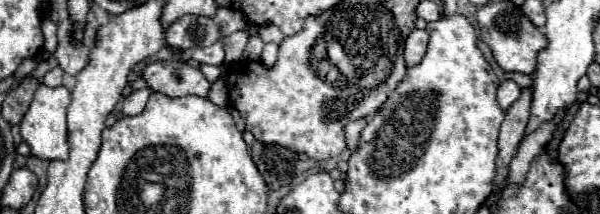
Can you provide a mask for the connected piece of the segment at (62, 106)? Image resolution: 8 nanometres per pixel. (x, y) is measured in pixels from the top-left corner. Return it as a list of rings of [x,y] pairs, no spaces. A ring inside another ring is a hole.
[[[43,82],[37,86],[33,102],[27,114],[21,120],[21,136],[31,146],[31,154],[47,160],[65,160],[69,154],[67,146],[67,106],[71,102],[71,92],[65,86],[45,86]]]

